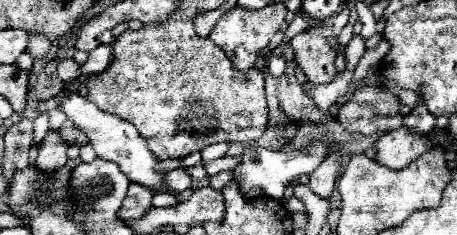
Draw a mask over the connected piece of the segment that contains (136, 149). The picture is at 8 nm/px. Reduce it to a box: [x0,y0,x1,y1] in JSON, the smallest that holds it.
[60,93,166,189]

